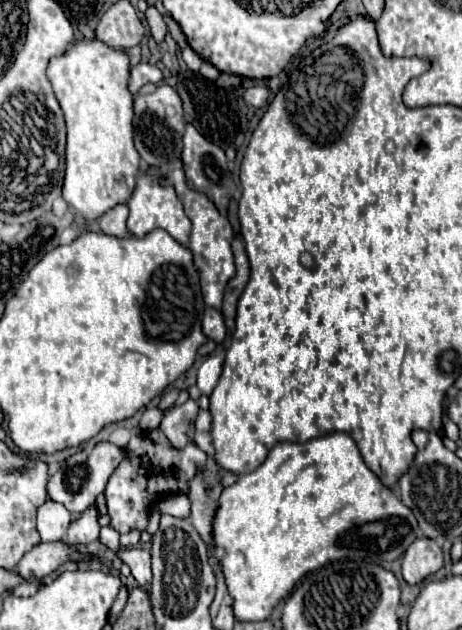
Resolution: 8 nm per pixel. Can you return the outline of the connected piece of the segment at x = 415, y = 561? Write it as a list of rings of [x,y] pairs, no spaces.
[[[419,536],[403,554],[403,578],[407,584],[419,584],[443,566],[443,552],[433,538]]]

